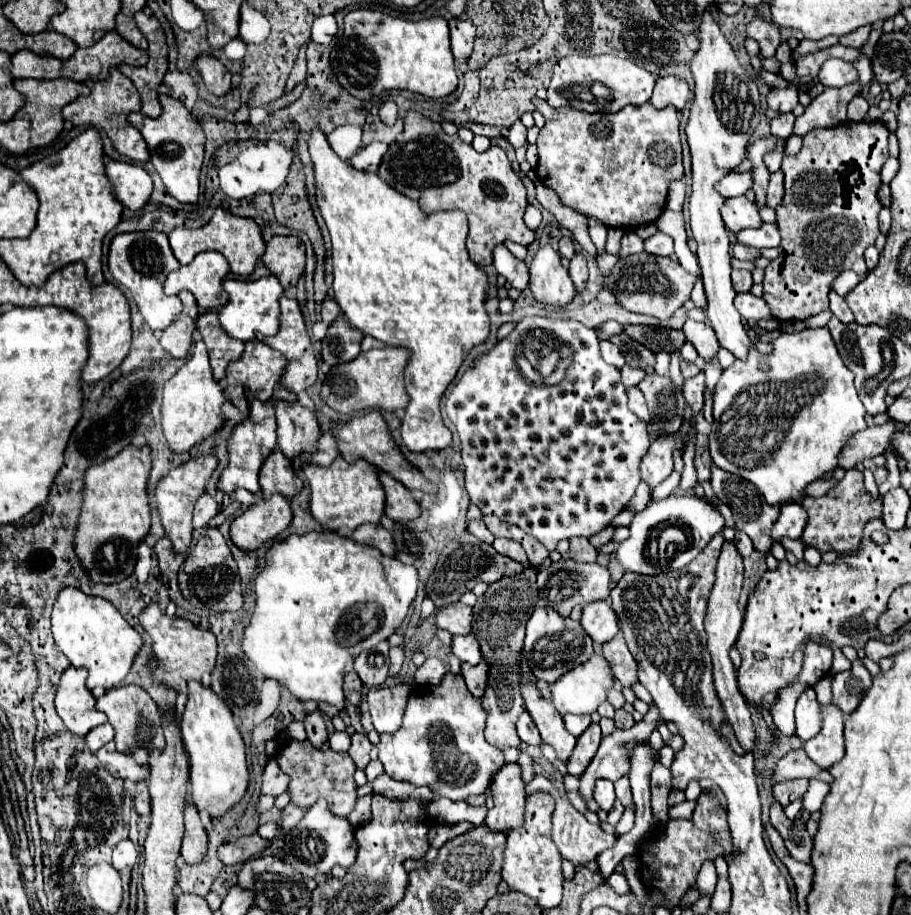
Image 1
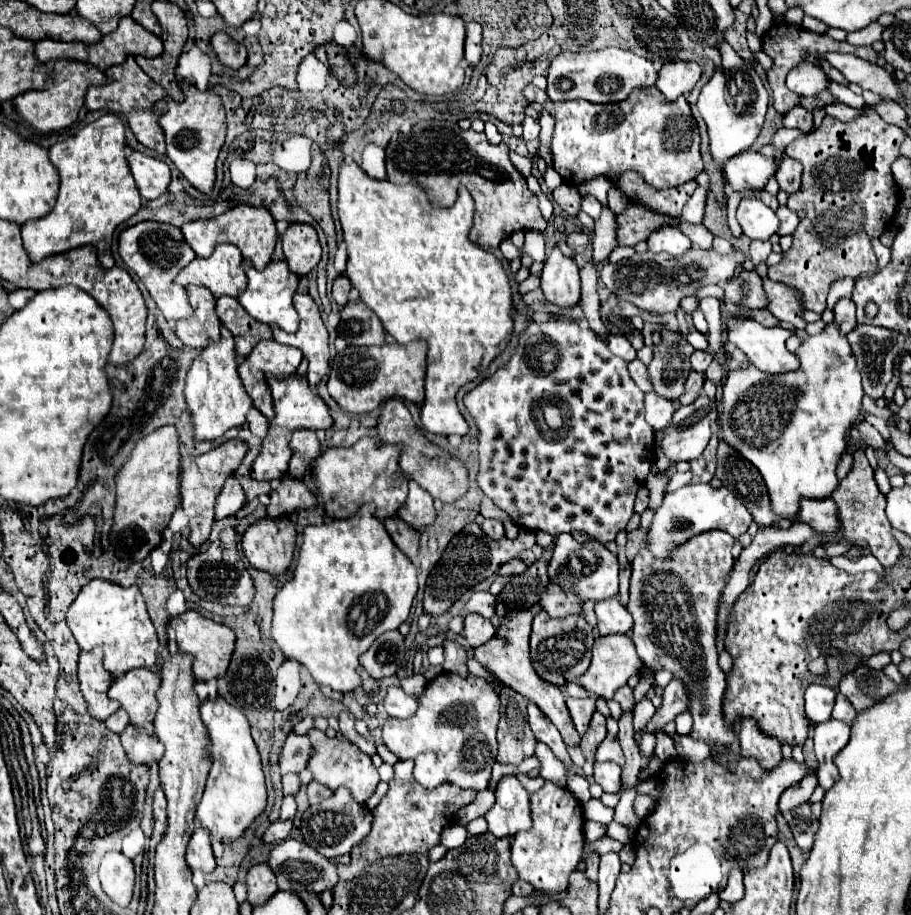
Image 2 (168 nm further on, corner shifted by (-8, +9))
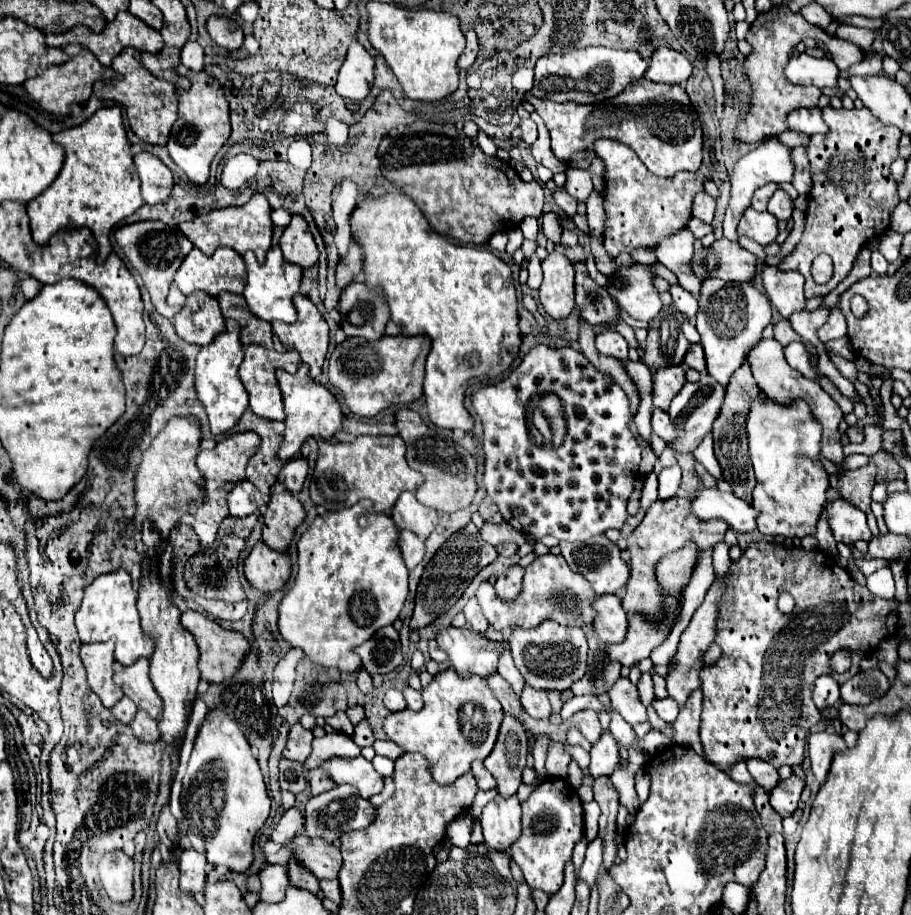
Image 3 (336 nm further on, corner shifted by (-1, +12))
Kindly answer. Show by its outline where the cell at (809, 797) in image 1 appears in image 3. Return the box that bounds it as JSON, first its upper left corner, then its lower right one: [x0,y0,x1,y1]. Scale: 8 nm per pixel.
[809,733,847,783]

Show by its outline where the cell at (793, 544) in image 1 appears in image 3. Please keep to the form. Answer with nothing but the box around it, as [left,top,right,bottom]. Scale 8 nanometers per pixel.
[693,489,755,533]

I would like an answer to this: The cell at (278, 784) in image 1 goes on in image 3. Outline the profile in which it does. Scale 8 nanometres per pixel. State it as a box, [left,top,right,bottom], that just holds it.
[283,723,313,763]

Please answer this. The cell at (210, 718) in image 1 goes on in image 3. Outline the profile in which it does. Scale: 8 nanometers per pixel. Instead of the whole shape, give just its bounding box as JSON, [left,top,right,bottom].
[181,709,271,873]

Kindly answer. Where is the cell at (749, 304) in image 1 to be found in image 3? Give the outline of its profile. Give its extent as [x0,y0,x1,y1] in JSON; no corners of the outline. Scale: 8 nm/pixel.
[761,267,805,317]

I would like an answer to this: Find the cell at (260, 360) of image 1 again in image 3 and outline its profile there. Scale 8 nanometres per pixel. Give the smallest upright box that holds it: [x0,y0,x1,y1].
[239,345,299,421]

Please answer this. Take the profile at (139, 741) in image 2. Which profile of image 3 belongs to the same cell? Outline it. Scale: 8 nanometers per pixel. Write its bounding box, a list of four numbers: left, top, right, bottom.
[131,711,161,741]

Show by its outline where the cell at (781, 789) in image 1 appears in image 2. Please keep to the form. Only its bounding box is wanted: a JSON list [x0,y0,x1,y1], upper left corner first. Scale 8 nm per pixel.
[780,774,818,812]

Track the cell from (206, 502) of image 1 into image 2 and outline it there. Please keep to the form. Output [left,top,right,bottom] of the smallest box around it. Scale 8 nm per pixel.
[214,476,244,520]

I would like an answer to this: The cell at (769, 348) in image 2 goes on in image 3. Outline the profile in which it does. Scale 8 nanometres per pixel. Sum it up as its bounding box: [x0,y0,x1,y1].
[747,339,845,469]

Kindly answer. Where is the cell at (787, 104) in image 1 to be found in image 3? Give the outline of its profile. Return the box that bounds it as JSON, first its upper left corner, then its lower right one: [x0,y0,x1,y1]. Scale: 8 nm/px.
[785,53,839,89]

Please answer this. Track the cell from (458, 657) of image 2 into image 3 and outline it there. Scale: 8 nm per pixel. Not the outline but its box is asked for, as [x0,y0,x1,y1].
[437,627,503,677]

